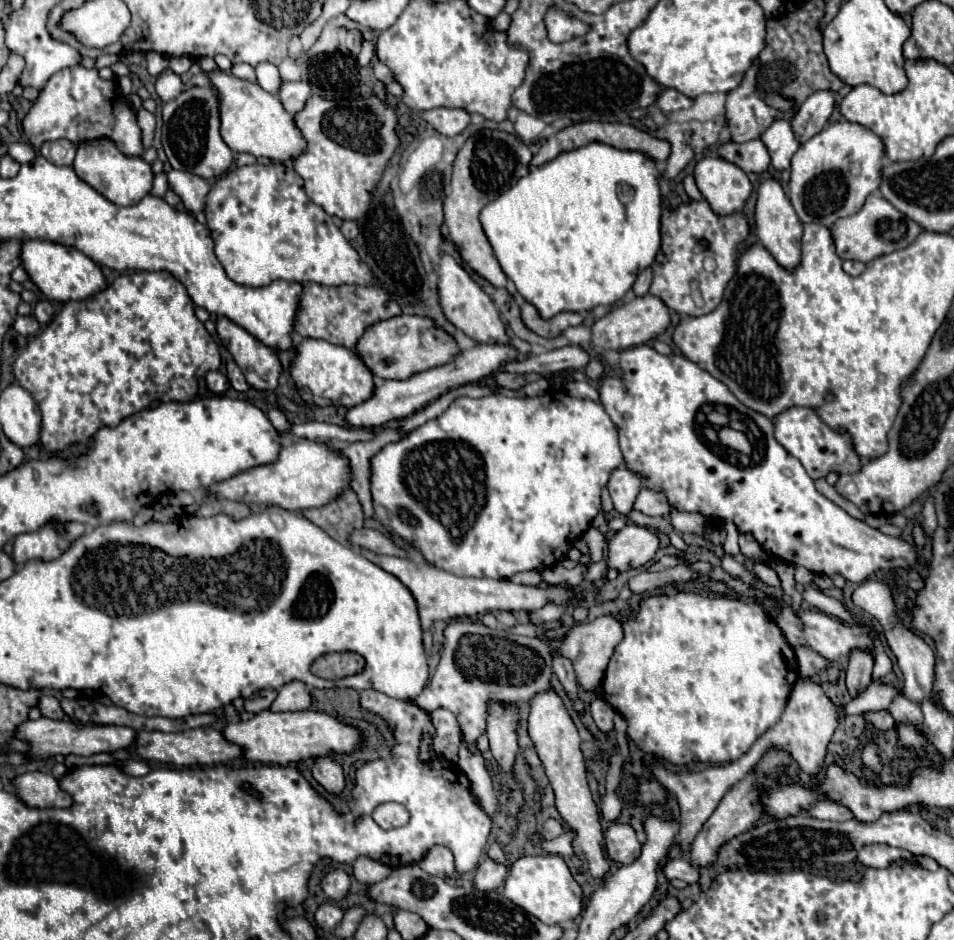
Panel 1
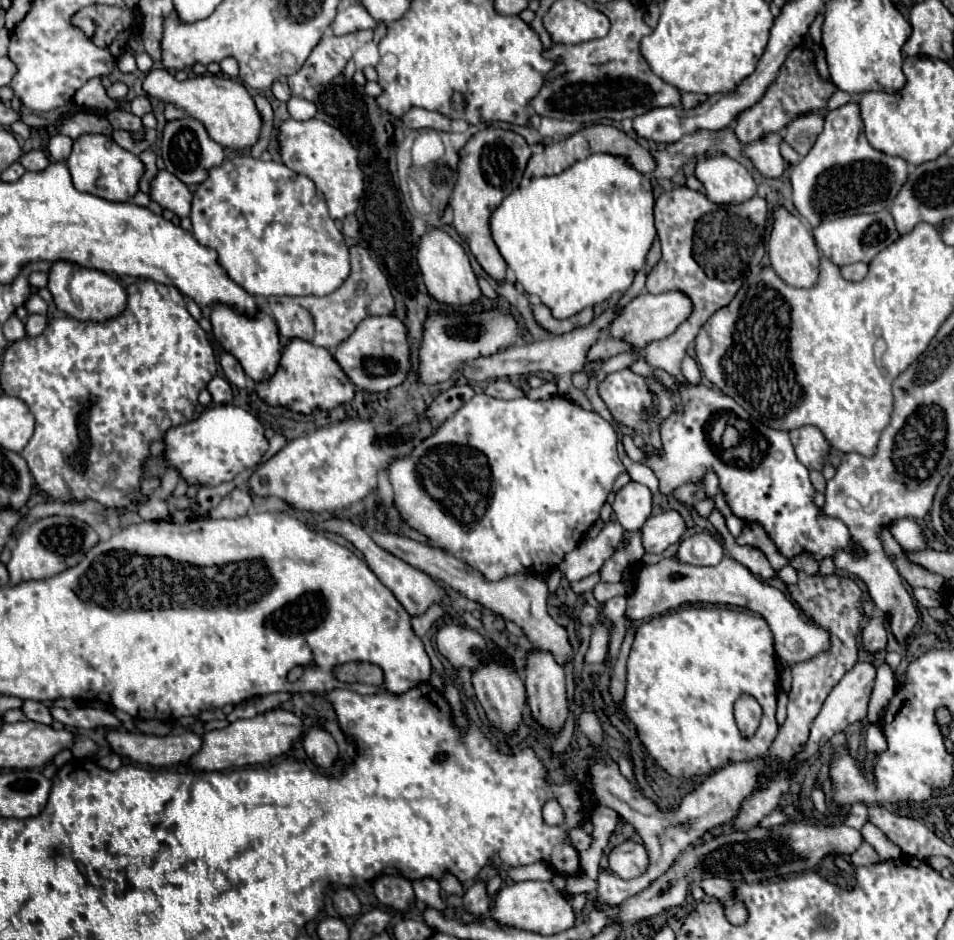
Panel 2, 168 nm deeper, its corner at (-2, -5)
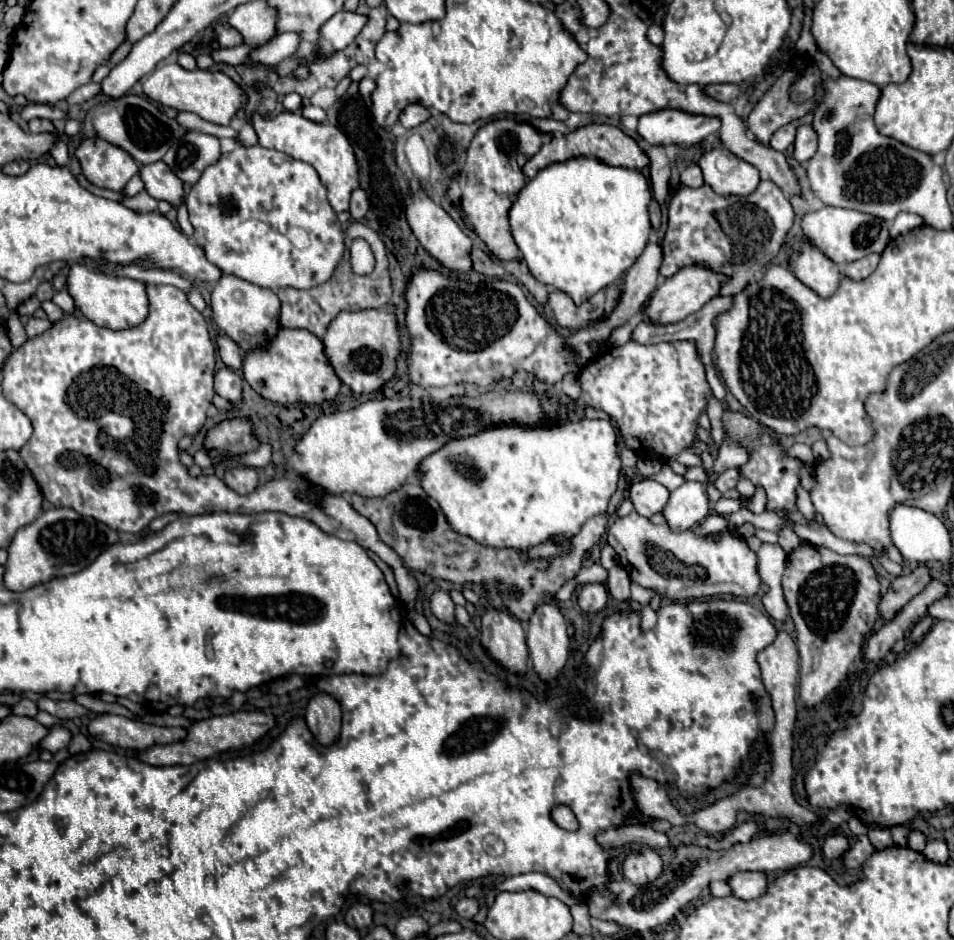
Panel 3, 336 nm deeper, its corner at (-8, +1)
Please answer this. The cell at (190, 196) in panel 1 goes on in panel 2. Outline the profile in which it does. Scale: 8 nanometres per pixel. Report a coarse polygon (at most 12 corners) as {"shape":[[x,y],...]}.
{"shape":[[164,169],[150,183],[150,199],[178,217],[190,215],[188,187]]}

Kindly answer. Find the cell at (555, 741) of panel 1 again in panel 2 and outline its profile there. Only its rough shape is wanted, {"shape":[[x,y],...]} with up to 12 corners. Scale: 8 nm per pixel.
{"shape":[[550,651],[526,655],[532,717],[558,733],[568,717],[564,667]]}

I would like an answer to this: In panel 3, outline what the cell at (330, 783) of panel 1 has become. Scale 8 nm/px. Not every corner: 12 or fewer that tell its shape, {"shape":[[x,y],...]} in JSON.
{"shape":[[318,693],[306,709],[316,743],[328,747],[340,735],[340,705]]}

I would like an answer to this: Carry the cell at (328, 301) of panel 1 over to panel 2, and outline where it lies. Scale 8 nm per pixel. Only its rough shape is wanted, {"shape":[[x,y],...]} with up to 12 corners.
{"shape":[[364,247],[326,297],[268,297],[280,333],[332,351],[364,317],[392,315]]}

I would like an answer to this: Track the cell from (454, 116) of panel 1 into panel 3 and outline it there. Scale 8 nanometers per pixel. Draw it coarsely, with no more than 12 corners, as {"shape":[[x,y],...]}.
{"shape":[[418,103],[400,113],[400,123],[414,129],[430,119],[430,111]]}

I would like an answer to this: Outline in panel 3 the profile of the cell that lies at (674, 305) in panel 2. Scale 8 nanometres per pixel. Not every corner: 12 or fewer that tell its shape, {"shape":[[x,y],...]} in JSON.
{"shape":[[682,267],[656,287],[644,313],[678,323],[714,299],[724,279]]}

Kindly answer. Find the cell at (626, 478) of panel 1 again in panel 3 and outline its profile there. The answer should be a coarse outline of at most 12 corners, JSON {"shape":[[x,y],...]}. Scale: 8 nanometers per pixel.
{"shape":[[654,479],[630,485],[638,515],[652,517],[668,501],[668,489]]}

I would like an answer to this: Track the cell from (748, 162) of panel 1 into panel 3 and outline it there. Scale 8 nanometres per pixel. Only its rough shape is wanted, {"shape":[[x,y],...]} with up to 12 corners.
{"shape":[[788,123],[780,127],[770,147],[786,153],[794,143],[796,125]]}

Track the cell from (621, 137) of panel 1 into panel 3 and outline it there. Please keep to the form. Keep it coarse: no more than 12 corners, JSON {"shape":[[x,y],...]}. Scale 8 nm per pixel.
{"shape":[[590,123],[554,139],[524,165],[532,179],[556,161],[592,155],[644,169],[640,145],[614,125]]}

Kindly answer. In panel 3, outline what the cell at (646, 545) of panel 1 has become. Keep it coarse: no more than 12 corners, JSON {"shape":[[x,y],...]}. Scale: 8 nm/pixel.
{"shape":[[686,481],[662,515],[672,531],[704,521],[706,485]]}

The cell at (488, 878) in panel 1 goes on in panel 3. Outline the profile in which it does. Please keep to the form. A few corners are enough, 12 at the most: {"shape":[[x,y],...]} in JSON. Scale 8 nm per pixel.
{"shape":[[460,899],[456,913],[472,919],[478,913],[478,899]]}

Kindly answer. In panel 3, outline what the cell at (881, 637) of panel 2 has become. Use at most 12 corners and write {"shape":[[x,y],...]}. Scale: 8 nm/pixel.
{"shape":[[928,567],[896,577],[878,605],[882,621],[916,597],[930,581]]}

